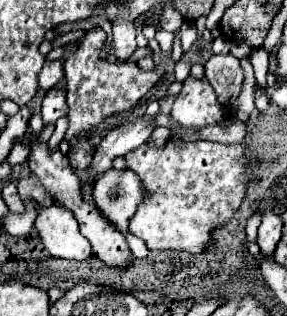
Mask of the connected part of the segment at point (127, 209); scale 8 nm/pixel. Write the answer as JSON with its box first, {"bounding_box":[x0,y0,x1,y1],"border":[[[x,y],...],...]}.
{"bounding_box":[92,168,148,258],"border":[[[130,168],[106,170],[104,174],[100,174],[100,178],[92,186],[94,206],[98,206],[98,210],[104,212],[104,218],[108,218],[108,222],[112,222],[124,234],[128,248],[132,250],[132,254],[136,258],[144,258],[144,254],[148,254],[148,248],[144,246],[144,242],[140,242],[140,238],[136,238],[134,234],[128,234],[128,222],[130,222],[132,214],[136,214],[136,210],[138,210],[140,202],[144,202],[144,198],[148,198],[148,190],[144,190],[144,184],[140,184],[140,178],[136,178],[136,174],[132,174]]]}

